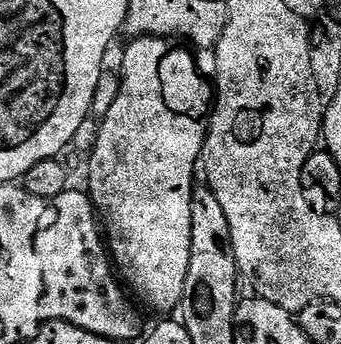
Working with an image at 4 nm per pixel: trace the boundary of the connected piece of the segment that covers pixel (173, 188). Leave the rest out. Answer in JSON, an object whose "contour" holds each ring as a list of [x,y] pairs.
{"contour":[[[136,37],[127,46],[123,54],[123,83],[99,126],[99,135],[95,138],[95,147],[91,150],[91,163],[87,166],[86,193],[89,195],[91,204],[95,208],[96,215],[107,226],[105,230],[105,242],[109,247],[109,258],[114,269],[121,275],[122,281],[129,287],[130,293],[136,299],[140,298],[147,306],[155,310],[178,311],[179,301],[185,292],[185,276],[189,276],[189,252],[191,251],[191,217],[189,216],[189,204],[197,185],[195,179],[195,166],[200,165],[203,157],[203,145],[207,139],[207,128],[213,109],[213,86],[199,75],[200,67],[194,60],[192,51],[186,45],[176,44],[170,37]]]}

